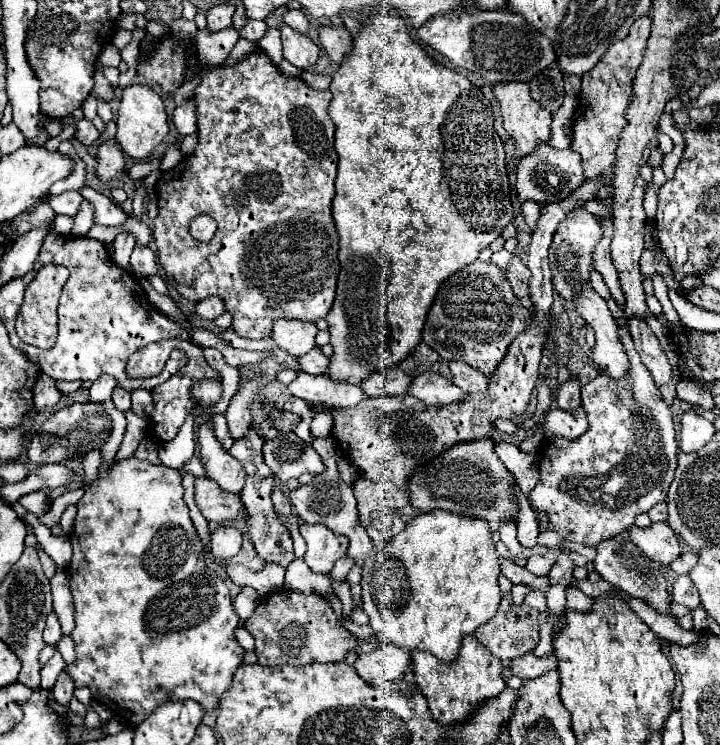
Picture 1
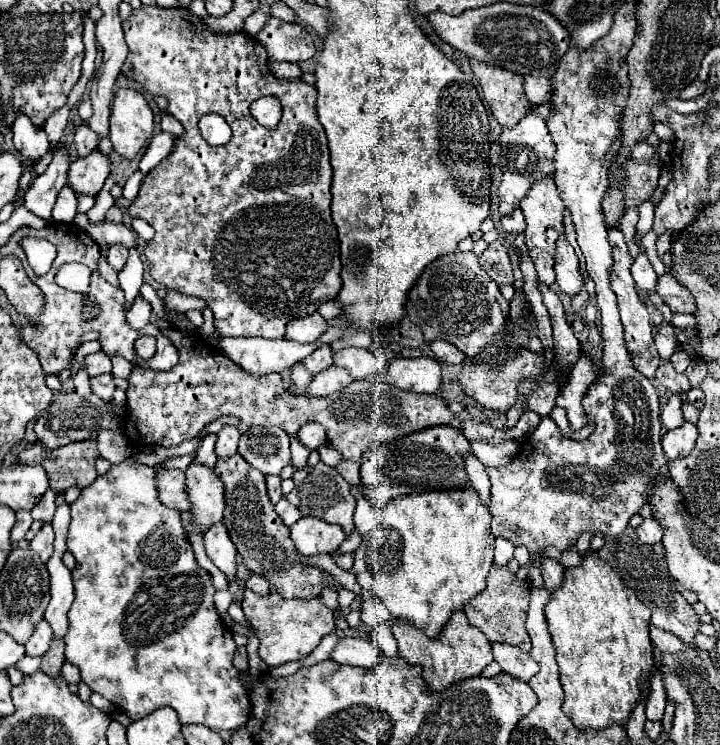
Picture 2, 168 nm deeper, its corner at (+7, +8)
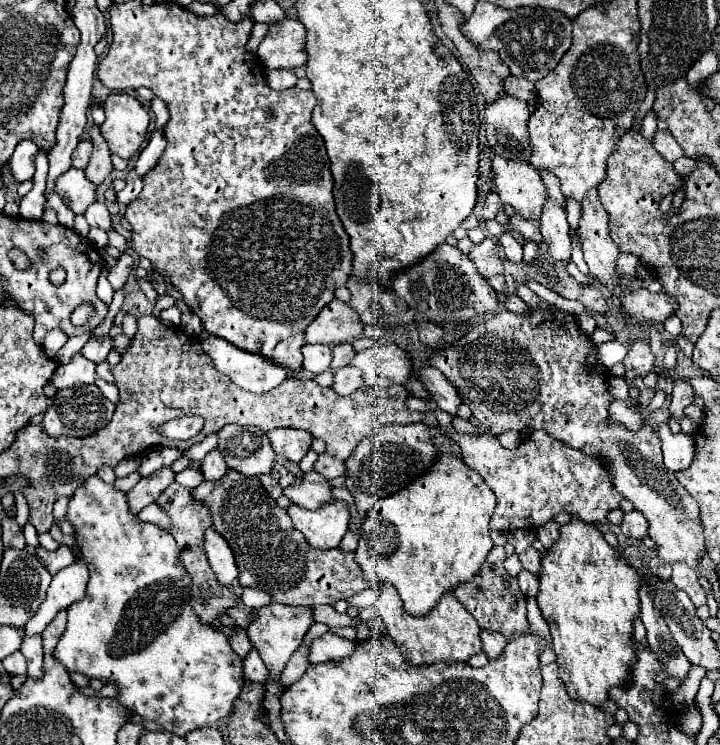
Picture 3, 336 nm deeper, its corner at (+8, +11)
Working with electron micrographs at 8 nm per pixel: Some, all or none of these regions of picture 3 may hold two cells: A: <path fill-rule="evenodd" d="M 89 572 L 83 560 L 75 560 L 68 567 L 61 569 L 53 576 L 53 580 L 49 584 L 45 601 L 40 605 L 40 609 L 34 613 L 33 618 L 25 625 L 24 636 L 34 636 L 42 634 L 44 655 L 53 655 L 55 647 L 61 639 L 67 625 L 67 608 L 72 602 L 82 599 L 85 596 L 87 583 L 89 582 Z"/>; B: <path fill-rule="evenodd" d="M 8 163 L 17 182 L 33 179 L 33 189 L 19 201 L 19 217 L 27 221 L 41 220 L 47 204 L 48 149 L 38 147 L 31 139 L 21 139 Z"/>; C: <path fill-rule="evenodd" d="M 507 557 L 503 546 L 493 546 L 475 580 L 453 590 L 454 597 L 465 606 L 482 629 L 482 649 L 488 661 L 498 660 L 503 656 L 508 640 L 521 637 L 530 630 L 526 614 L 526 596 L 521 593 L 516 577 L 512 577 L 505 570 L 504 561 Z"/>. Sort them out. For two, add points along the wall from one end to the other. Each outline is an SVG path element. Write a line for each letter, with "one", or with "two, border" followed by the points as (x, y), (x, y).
A: two, border (66, 610), (60, 610), (42, 633)
B: two, border (40, 148), (35, 155), (35, 170), (32, 178)
C: two, border (482, 630), (498, 631), (507, 640)

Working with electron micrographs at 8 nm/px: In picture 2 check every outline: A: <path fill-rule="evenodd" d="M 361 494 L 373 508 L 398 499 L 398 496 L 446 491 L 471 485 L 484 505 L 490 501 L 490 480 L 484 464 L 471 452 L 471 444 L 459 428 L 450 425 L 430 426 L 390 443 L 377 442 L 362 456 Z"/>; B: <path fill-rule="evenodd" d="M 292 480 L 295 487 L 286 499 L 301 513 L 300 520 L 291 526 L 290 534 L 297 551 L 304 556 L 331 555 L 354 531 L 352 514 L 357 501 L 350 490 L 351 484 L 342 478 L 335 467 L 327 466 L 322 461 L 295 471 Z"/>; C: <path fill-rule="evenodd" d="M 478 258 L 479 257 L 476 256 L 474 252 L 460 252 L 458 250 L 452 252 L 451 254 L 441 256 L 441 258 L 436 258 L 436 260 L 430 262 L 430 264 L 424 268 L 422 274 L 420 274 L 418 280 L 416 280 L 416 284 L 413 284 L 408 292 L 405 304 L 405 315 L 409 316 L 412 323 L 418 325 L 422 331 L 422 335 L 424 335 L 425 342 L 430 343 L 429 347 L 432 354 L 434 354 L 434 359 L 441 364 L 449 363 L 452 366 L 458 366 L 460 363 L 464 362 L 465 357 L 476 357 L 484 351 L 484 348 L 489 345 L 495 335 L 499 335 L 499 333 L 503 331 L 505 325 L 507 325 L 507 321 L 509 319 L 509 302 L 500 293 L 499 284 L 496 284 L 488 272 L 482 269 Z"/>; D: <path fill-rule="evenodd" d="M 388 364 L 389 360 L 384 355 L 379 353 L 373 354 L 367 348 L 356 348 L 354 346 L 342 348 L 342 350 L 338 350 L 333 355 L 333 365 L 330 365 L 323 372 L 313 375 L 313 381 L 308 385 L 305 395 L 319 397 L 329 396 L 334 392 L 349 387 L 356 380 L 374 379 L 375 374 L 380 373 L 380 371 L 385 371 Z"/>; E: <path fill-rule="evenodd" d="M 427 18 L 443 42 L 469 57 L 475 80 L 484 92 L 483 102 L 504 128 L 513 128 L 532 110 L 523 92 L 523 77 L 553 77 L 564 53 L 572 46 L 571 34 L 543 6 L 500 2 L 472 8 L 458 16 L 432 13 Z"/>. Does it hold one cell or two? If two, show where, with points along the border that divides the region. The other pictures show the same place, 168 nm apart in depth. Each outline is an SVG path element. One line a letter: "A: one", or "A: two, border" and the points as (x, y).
A: two, border (470, 452), (463, 456), (463, 465), (469, 484)
B: two, border (301, 517), (314, 516), (330, 523), (335, 523), (347, 535)
C: two, border (430, 343), (434, 339), (445, 339), (465, 356)
D: two, border (333, 365), (343, 367), (355, 380)
E: two, border (470, 59), (475, 58), (483, 62), (505, 67), (523, 76)

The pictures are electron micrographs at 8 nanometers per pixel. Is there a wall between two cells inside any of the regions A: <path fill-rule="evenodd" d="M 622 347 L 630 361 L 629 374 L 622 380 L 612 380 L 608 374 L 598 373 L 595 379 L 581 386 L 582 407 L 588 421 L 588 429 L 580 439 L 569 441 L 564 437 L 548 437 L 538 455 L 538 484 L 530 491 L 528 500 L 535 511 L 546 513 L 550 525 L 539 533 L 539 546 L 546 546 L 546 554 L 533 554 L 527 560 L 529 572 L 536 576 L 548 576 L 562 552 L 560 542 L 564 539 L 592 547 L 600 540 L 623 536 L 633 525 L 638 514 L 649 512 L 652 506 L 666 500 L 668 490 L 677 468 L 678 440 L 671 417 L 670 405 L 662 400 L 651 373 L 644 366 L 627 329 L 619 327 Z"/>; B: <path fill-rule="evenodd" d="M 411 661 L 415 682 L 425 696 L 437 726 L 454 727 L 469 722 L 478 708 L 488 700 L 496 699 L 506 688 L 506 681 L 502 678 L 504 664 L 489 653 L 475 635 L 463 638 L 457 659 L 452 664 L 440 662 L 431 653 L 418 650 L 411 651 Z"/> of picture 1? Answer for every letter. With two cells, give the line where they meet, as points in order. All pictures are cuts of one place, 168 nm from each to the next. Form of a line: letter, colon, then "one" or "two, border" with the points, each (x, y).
A: one
B: one

